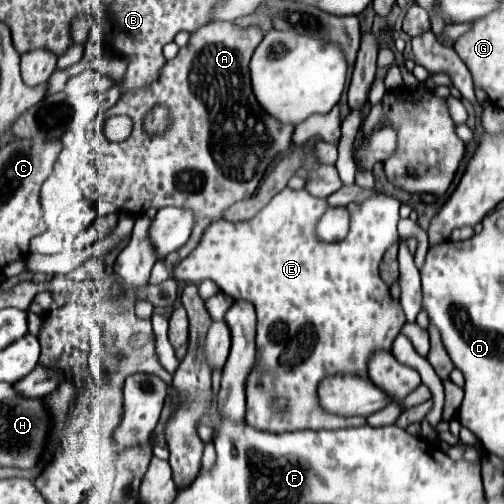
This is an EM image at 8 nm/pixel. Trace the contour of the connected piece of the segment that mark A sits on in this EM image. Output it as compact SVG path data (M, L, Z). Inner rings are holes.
M210 22L190 36L188 46L180 48L174 60L166 62L166 66L160 72L160 78L152 82L150 88L142 88L136 94L122 96L116 102L116 106L104 114L106 120L110 116L120 116L120 114L132 118L134 128L124 142L110 142L104 136L104 124L92 124L94 132L88 138L90 154L80 158L76 170L78 184L90 200L108 200L114 206L118 206L118 210L124 210L128 214L144 214L144 210L152 206L154 208L182 206L194 212L196 226L192 230L190 240L180 250L164 258L164 264L170 274L174 270L174 264L184 260L200 244L208 224L222 220L224 210L228 210L232 204L250 198L258 188L264 172L274 162L274 158L292 148L294 126L280 124L280 120L268 116L268 112L264 112L264 108L256 104L256 96L252 96L248 64L260 40L262 40L262 30L258 26L238 28L232 22ZM156 104L166 104L170 108L172 126L162 136L148 136L142 130L142 120L150 110L150 106Z

